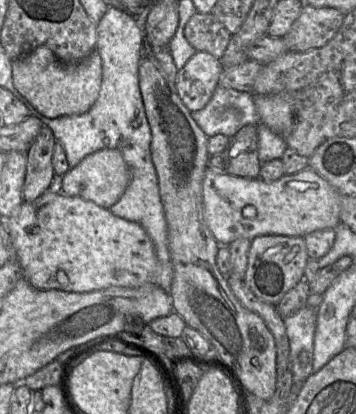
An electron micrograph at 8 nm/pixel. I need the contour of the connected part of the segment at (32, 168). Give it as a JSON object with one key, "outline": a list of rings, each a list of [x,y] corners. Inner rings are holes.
{"outline":[[[43,125],[27,151],[23,202],[33,201],[50,189],[59,190],[59,177],[56,177],[52,164],[56,142],[53,131]]]}

